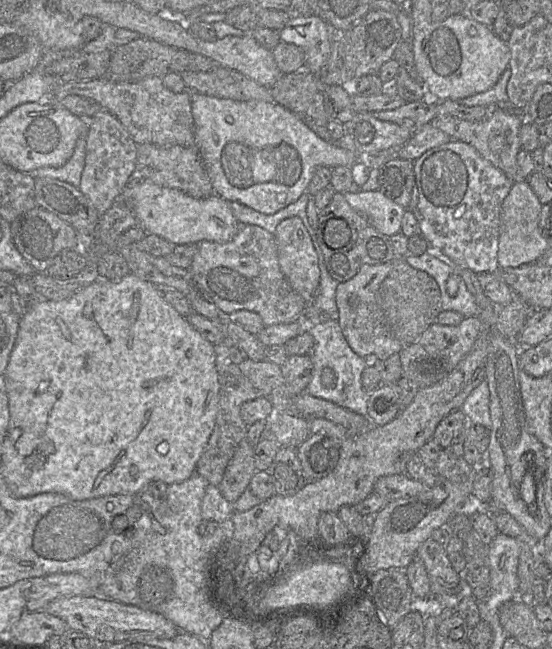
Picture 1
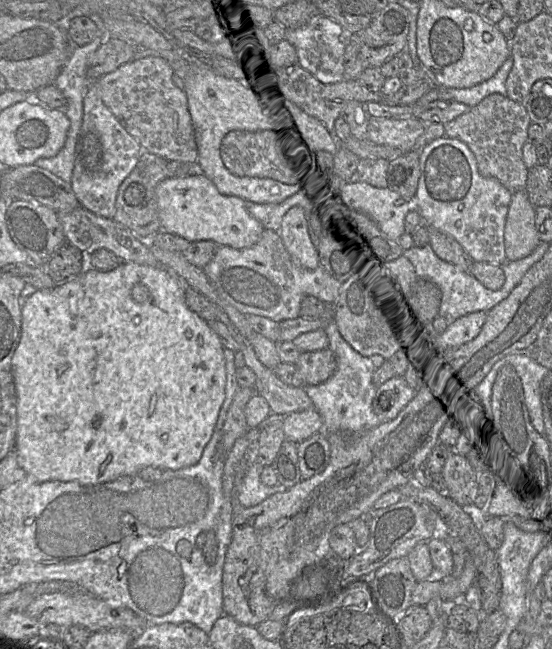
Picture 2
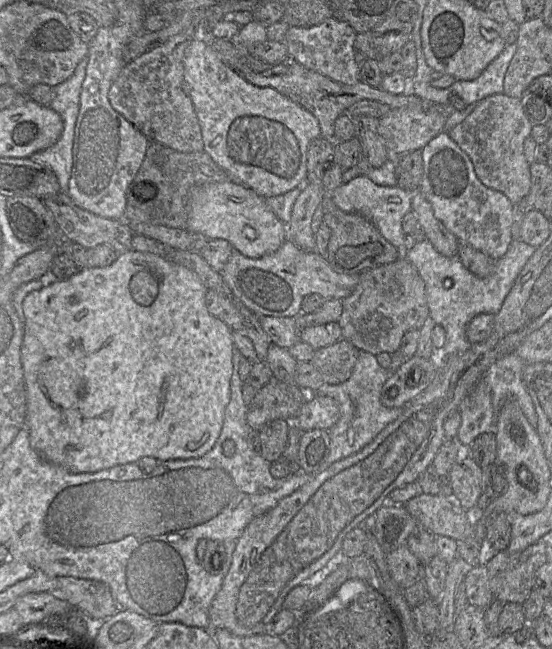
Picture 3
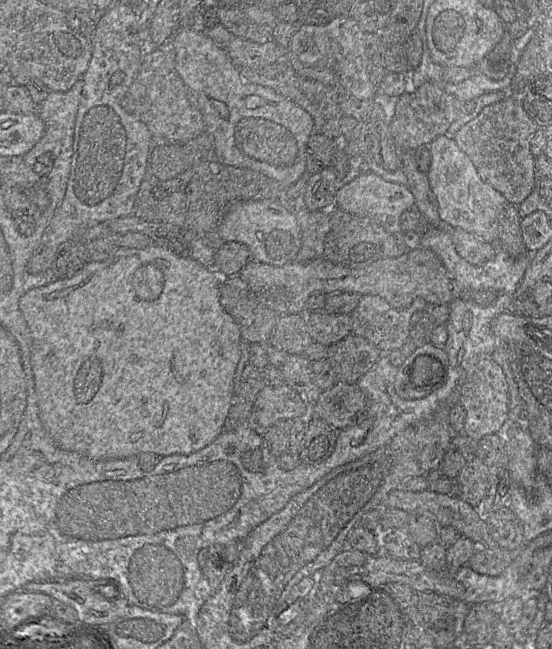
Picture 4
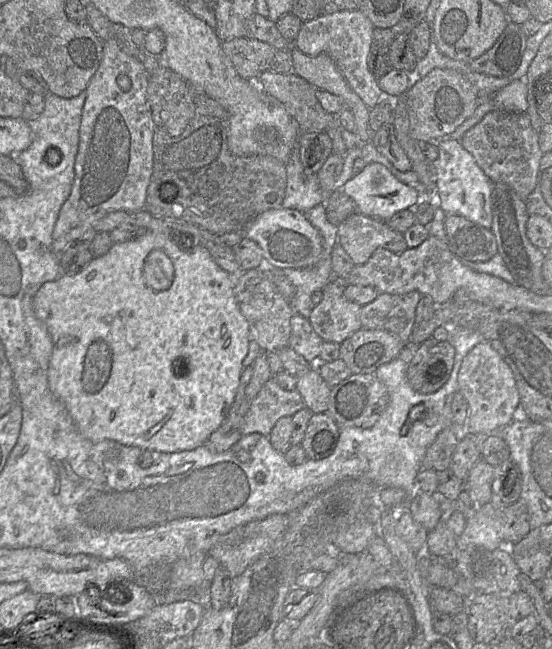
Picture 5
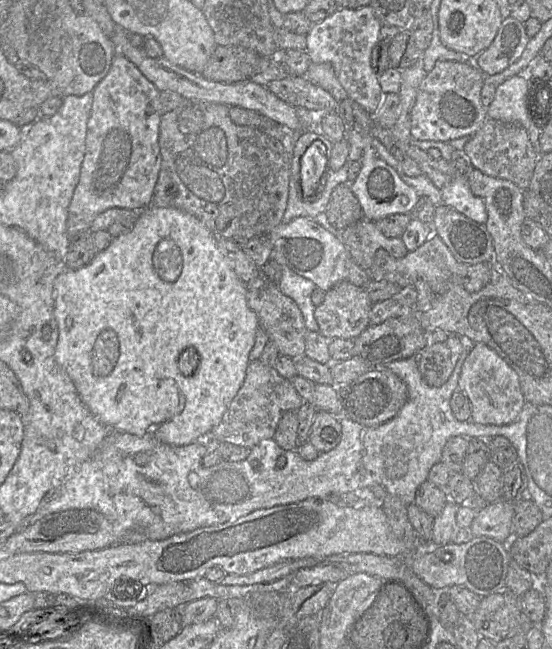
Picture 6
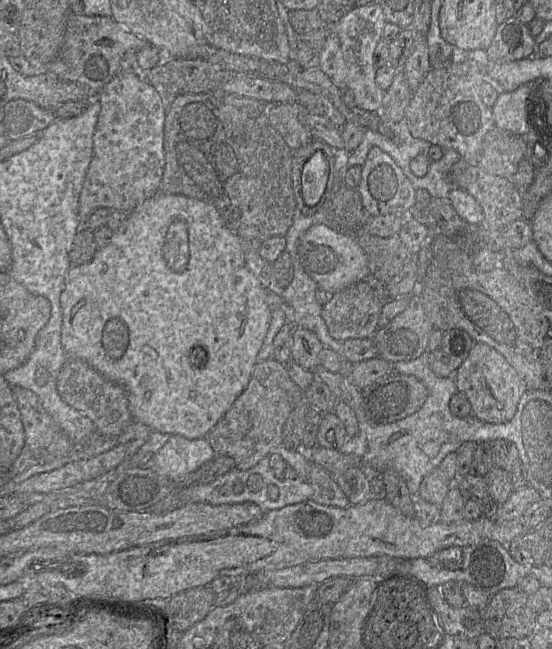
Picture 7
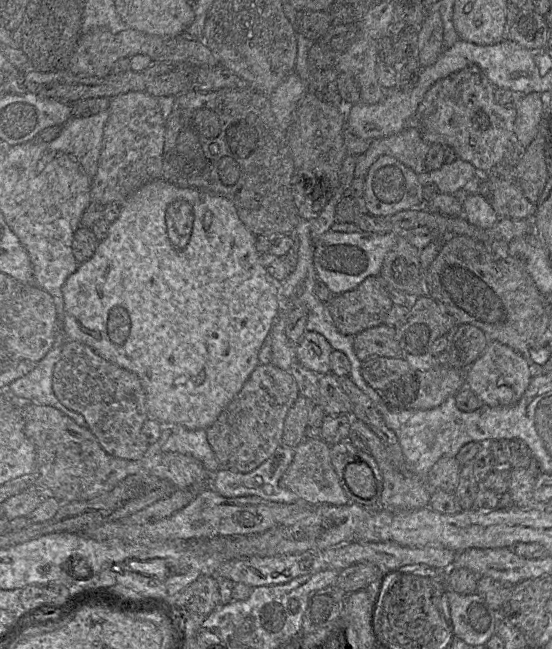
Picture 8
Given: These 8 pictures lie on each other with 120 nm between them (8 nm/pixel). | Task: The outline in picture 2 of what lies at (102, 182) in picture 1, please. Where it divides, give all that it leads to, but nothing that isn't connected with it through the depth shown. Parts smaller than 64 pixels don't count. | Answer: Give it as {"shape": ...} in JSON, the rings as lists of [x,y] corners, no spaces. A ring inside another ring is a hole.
{"shape":[[[90,81],[83,102],[83,122],[77,137],[71,181],[80,206],[99,216],[113,218],[118,189],[133,171],[142,153],[140,143],[103,103],[96,82]]]}

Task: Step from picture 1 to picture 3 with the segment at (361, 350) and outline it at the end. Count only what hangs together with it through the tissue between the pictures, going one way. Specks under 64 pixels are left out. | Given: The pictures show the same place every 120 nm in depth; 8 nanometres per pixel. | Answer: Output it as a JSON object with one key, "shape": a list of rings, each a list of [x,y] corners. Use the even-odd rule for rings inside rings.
{"shape":[[[404,256],[360,272],[355,289],[342,299],[342,308],[338,324],[343,339],[350,341],[357,349],[374,355],[382,352],[393,354],[399,350],[404,335],[409,330],[420,329],[429,317],[424,281]]]}

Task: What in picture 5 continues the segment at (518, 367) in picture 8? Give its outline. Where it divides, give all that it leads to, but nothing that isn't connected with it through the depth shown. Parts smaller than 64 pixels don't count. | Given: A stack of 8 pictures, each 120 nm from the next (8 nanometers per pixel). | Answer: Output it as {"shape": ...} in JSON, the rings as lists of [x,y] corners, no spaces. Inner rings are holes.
{"shape":[[[487,341],[474,346],[464,357],[458,373],[458,392],[468,404],[465,432],[478,436],[499,435],[517,417],[520,397],[513,373]]]}

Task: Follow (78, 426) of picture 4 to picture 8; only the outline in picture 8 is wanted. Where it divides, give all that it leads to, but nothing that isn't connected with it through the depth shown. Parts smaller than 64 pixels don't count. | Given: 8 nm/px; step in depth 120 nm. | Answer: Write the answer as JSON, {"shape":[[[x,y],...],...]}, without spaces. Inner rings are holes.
{"shape":[[[163,178],[150,181],[121,204],[120,214],[110,223],[107,237],[99,241],[94,254],[79,263],[76,271],[67,277],[62,286],[62,331],[67,340],[88,345],[105,360],[135,373],[140,378],[146,392],[148,419],[154,419],[163,426],[206,430],[217,420],[259,365],[259,351],[281,311],[281,282],[270,276],[260,263],[260,253],[255,242],[256,235],[243,224],[234,204],[228,198],[197,188],[181,188]]]}

